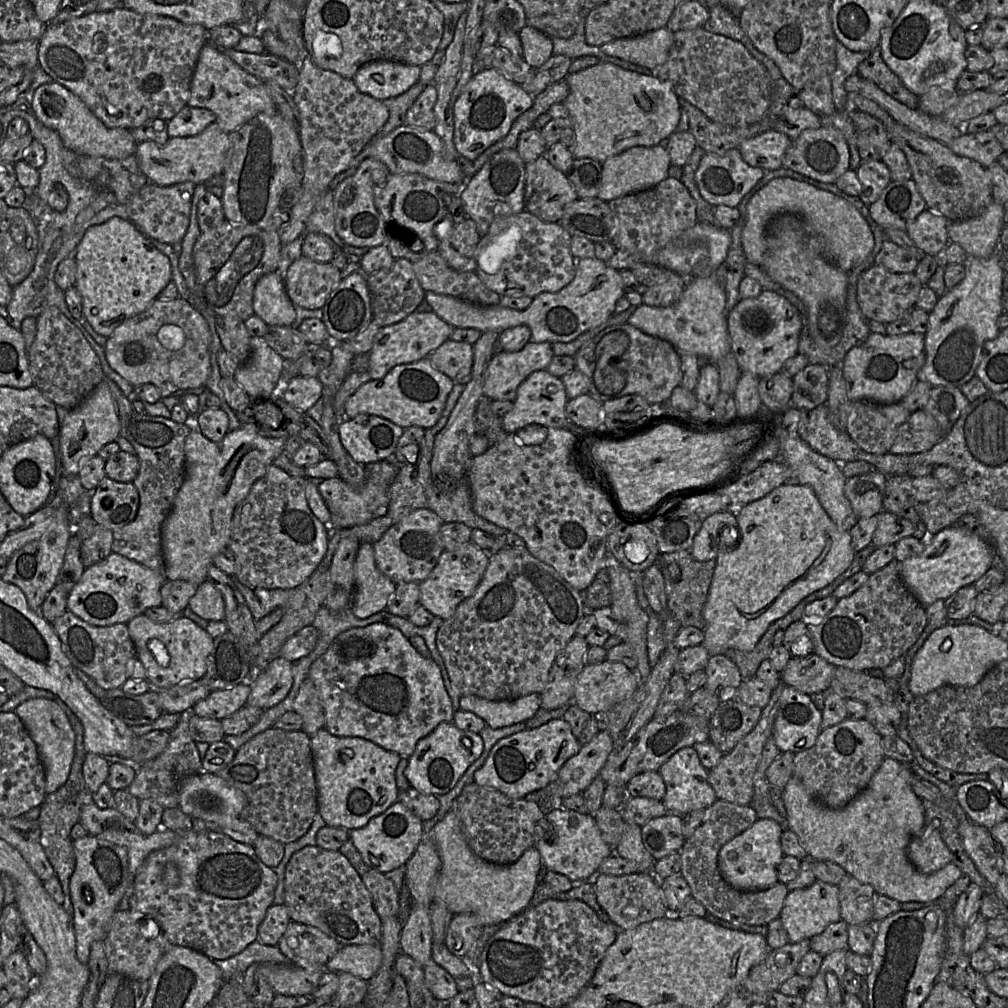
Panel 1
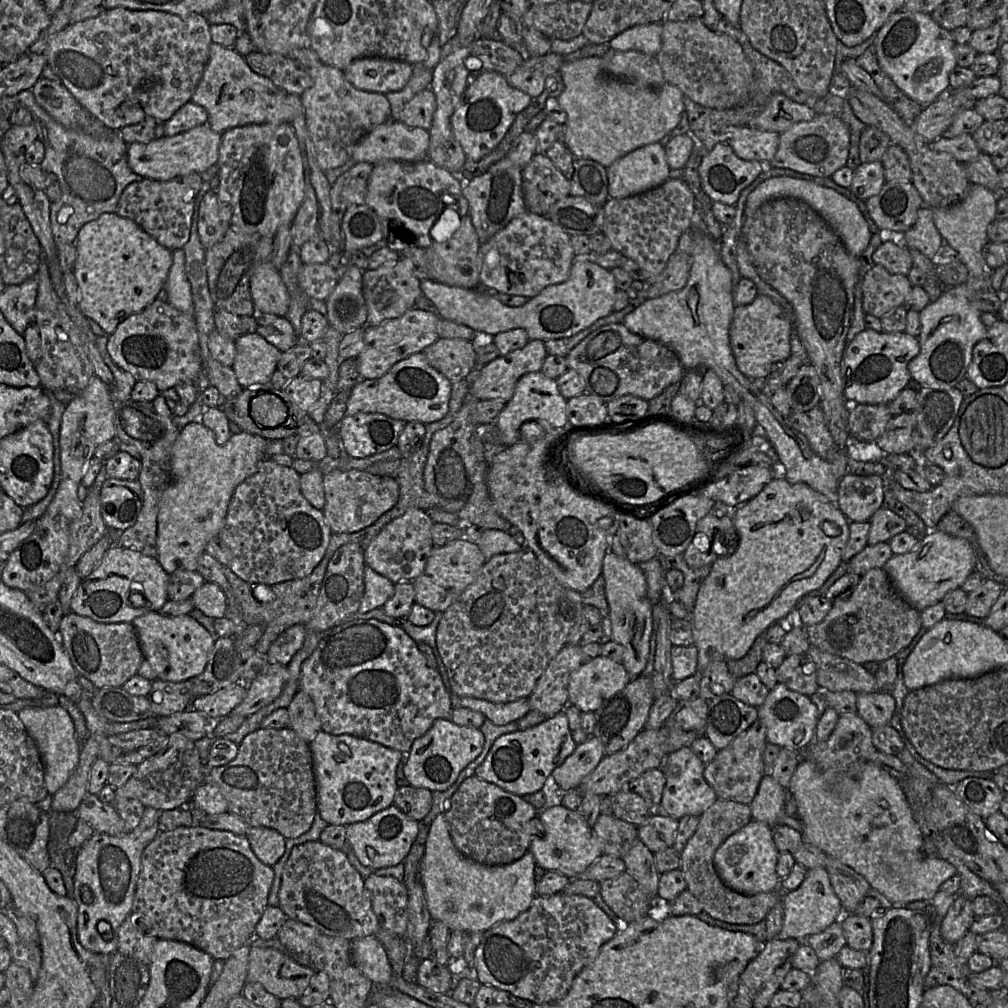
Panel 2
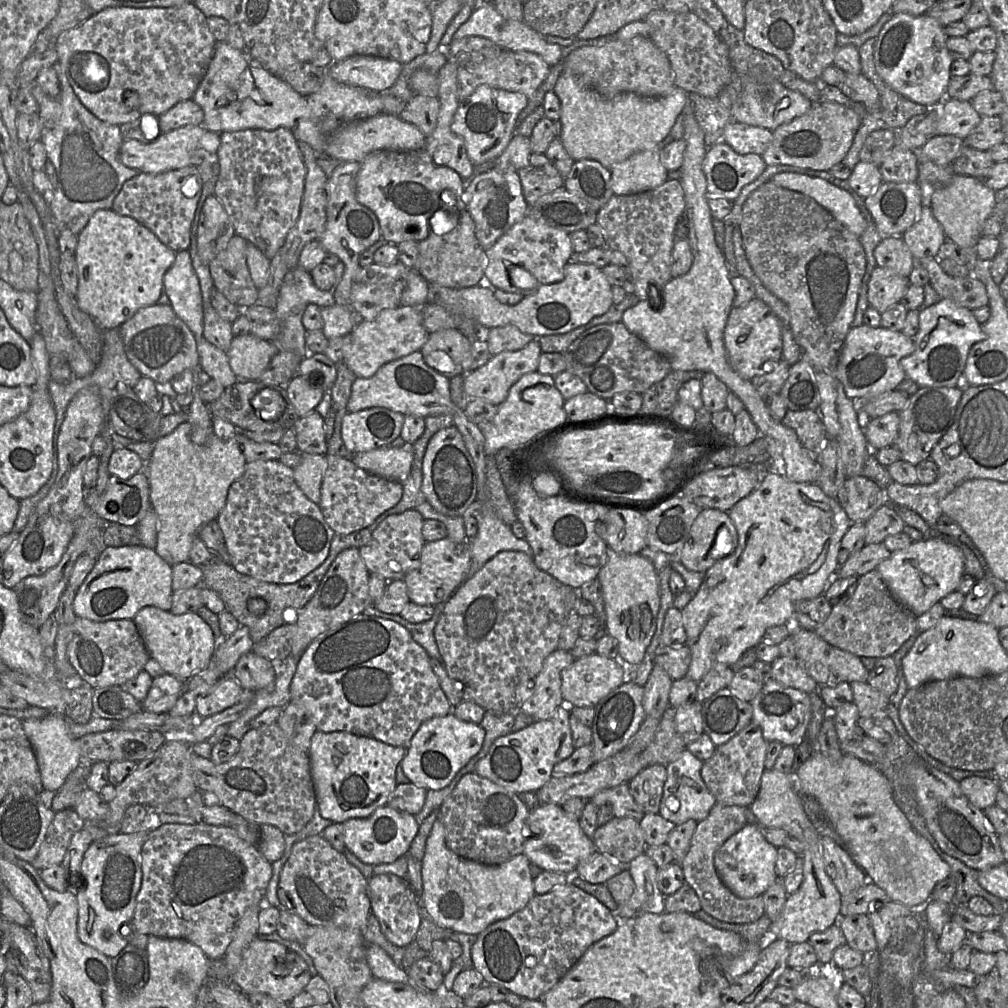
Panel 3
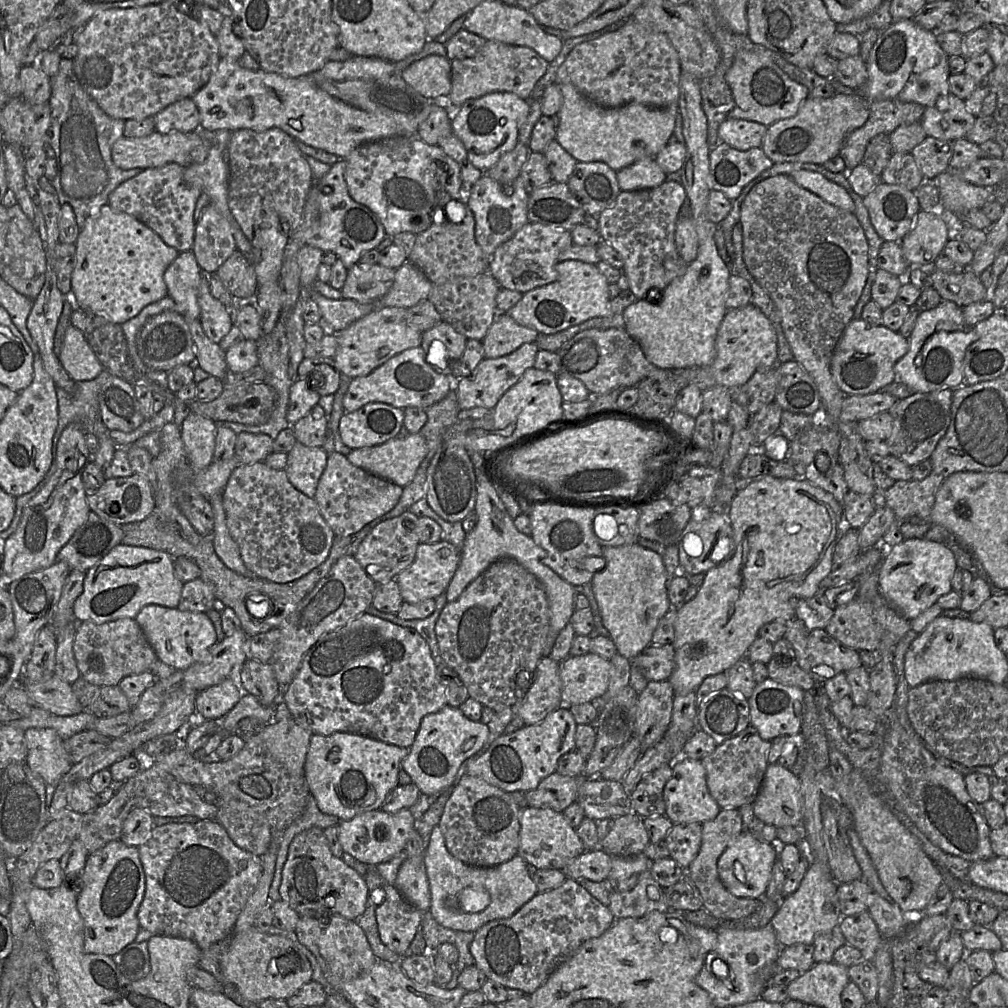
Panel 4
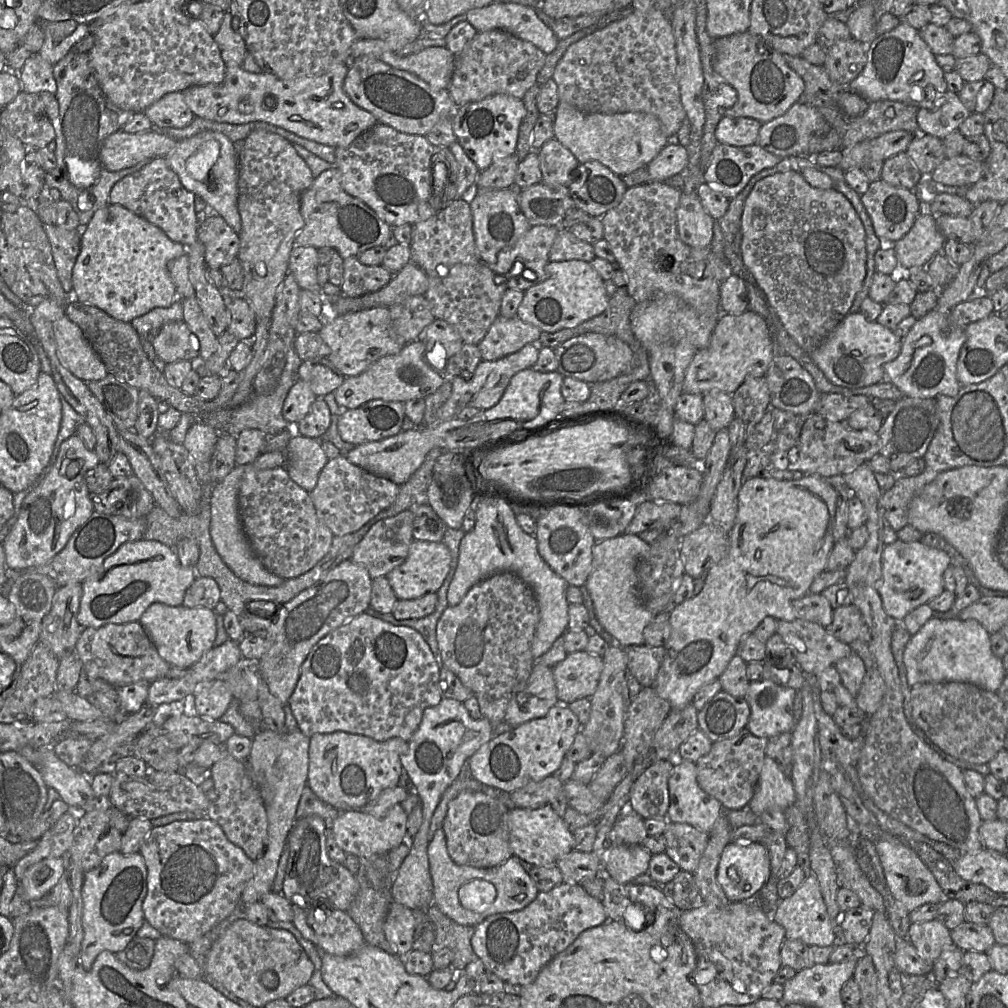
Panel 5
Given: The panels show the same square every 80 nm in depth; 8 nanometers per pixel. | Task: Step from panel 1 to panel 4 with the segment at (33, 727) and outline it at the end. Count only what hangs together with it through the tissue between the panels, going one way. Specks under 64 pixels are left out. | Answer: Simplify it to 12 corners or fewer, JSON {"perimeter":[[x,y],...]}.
{"perimeter":[[51,728],[25,731],[26,763],[56,787],[74,765]]}

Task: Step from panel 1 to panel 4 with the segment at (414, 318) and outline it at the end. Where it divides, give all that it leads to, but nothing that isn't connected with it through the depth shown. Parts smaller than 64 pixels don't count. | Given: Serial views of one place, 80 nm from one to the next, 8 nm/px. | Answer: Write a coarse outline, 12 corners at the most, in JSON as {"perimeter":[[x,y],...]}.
{"perimeter":[[382,307],[333,334],[333,360],[367,376],[420,346],[407,308]]}

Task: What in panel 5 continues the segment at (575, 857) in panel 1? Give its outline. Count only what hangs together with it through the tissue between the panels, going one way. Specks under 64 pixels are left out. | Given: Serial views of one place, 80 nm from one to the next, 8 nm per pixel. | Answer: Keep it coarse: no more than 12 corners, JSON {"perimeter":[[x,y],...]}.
{"perimeter":[[514,807],[513,855],[554,866],[574,850],[573,833],[551,807]]}

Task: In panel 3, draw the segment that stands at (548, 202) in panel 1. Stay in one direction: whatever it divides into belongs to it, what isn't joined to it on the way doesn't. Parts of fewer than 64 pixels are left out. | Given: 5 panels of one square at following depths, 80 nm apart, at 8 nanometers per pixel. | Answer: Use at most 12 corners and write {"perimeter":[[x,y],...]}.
{"perimeter":[[545,154],[518,171],[529,206],[564,186]]}

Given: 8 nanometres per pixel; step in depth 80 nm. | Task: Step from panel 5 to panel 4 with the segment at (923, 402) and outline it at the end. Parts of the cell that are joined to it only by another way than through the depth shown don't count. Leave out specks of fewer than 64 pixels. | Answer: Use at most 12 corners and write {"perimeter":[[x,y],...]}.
{"perimeter":[[952,388],[913,392],[888,410],[890,455],[928,459],[949,426]]}

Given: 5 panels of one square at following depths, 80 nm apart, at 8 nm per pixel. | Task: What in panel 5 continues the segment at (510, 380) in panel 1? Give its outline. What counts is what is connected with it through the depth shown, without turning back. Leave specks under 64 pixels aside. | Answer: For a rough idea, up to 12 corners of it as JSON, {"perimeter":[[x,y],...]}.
{"perimeter":[[538,344],[494,361],[482,360],[469,379],[445,377],[450,397],[437,421],[466,407],[486,410],[501,399],[511,378],[531,368]]}

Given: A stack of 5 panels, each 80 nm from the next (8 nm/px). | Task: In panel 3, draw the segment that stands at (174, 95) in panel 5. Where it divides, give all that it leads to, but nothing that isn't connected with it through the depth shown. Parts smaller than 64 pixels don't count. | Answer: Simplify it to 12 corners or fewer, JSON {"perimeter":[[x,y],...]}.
{"perimeter":[[186,99],[155,116],[165,133],[202,125],[204,111]]}

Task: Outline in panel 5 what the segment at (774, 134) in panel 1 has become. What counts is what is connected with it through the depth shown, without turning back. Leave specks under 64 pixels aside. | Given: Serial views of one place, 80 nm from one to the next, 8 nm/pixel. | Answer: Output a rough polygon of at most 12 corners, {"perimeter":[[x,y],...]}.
{"perimeter":[[722,117],[718,143],[756,144],[762,123],[749,117]]}

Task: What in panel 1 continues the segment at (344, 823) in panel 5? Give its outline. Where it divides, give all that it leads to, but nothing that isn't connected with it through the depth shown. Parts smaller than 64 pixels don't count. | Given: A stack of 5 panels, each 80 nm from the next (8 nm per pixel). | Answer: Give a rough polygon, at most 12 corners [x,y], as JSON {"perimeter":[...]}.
{"perimeter":[[399,800],[349,838],[381,873],[404,865],[423,820]]}

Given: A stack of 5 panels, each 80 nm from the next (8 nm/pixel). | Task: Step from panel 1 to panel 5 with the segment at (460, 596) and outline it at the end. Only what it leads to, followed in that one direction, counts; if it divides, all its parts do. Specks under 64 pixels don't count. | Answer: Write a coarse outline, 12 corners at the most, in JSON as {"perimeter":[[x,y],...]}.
{"perimeter":[[413,540],[385,577],[398,600],[436,593],[450,571],[443,542]]}

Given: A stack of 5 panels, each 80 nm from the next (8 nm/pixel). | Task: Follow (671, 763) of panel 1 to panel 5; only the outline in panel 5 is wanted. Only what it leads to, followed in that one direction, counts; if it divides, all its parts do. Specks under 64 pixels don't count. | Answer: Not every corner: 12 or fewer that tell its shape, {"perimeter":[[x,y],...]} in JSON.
{"perimeter":[[674,760],[668,822],[709,833],[721,803],[697,782],[696,764]]}

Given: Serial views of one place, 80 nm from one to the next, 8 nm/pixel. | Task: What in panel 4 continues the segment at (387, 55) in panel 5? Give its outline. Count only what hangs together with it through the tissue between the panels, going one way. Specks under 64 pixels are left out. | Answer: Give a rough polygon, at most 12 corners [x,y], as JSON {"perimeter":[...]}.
{"perimeter":[[429,55],[402,78],[430,100],[451,91],[451,61]]}

